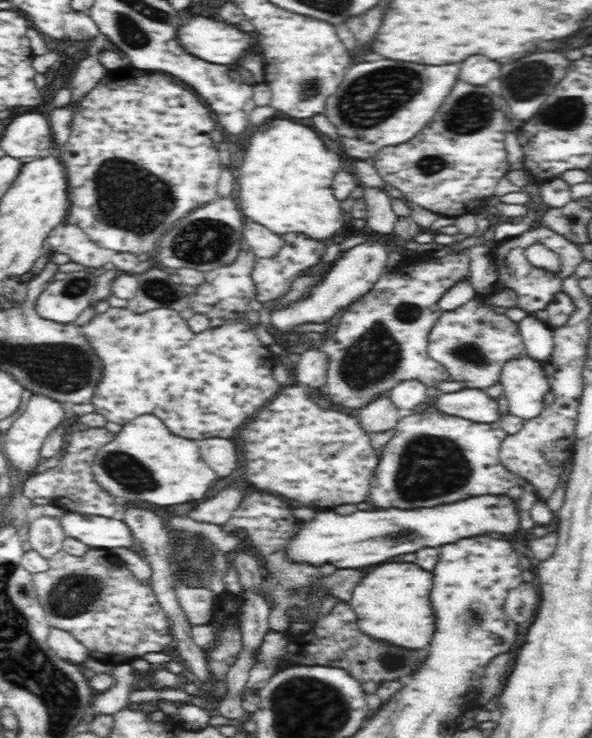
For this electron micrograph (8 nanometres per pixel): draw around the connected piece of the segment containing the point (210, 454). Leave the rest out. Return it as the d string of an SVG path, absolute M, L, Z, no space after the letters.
M212 437L197 440L202 460L218 476L230 476L239 466L236 445L229 438Z

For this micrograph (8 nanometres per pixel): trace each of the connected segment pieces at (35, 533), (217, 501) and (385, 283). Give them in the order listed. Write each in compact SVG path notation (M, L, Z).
M46 515L29 522L28 542L44 558L62 551L65 538L66 533L56 517Z
M222 488L222 492L214 494L212 500L198 504L194 510L190 510L190 514L185 515L196 522L223 525L232 518L232 514L238 508L238 504L242 502L242 498L242 492L238 488L230 488L230 490Z
M462 250L458 254L448 254L444 258L416 264L412 272L406 274L398 274L398 269L394 268L384 272L370 292L346 308L340 316L334 338L325 340L325 343L318 347L328 359L328 398L346 408L362 408L386 396L395 384L403 380L419 380L428 387L437 387L441 382L452 381L444 366L428 354L428 335L439 316L447 312L439 308L438 301L460 280L466 280L470 276L468 262L468 250Z

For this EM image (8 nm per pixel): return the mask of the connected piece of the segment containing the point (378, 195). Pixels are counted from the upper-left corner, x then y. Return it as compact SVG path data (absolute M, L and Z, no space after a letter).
M364 187L363 200L368 228L377 233L391 234L398 216L393 211L390 196L380 188Z

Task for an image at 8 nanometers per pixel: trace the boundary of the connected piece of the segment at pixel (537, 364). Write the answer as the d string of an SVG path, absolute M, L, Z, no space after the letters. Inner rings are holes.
M527 354L508 360L501 371L500 382L510 415L527 421L544 410L544 396L550 392L550 386L540 360Z

